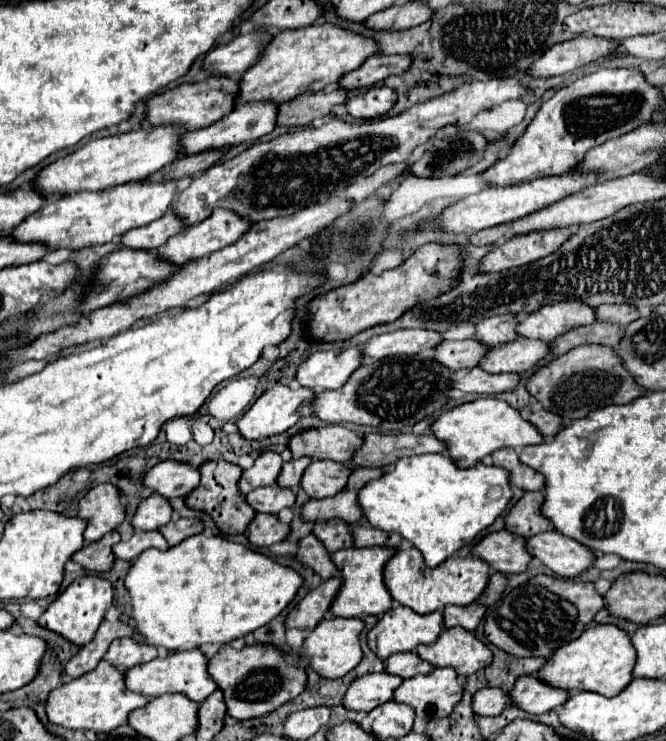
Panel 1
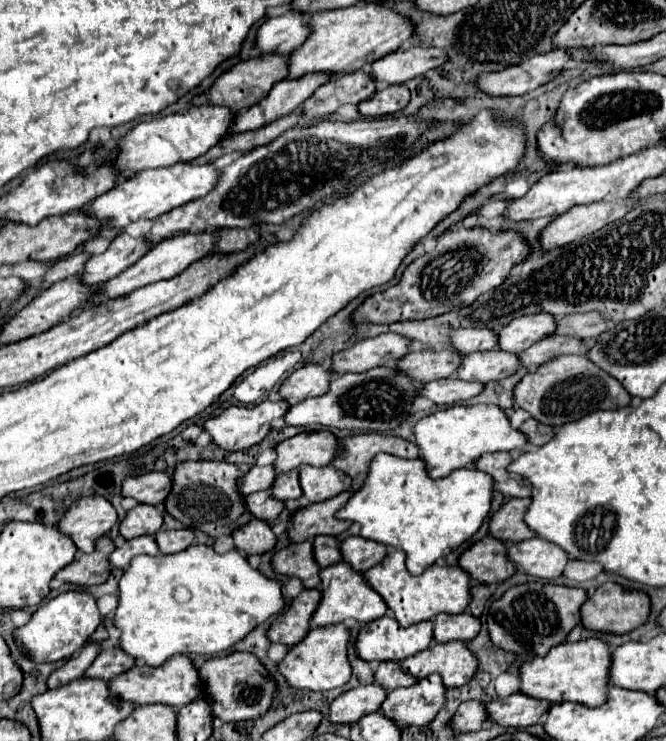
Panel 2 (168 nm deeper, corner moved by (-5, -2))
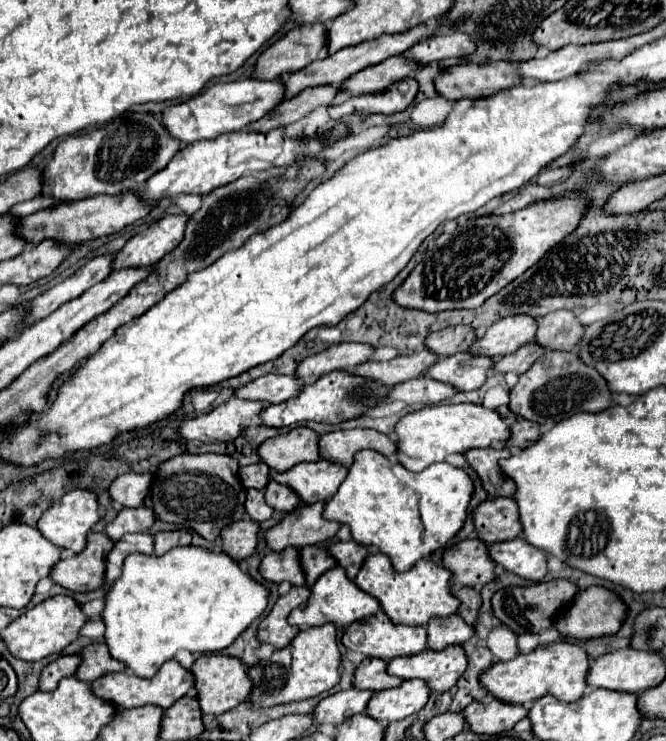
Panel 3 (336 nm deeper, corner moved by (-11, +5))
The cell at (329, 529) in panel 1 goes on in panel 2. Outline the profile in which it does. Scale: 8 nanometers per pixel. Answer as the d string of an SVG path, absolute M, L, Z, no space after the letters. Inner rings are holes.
M318 536L312 542L314 546L314 560L318 568L326 568L332 564L338 564L342 560L342 554L338 554L338 540L334 536Z

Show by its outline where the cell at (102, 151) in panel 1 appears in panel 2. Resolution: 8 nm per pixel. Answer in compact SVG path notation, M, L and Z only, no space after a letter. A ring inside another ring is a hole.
M202 104L192 106L184 114L170 114L164 118L154 118L140 122L132 132L128 132L120 142L120 156L116 160L118 168L126 172L126 176L132 176L140 170L148 168L162 168L172 166L176 162L190 162L204 152L208 152L214 144L218 144L234 124L236 112L222 106Z

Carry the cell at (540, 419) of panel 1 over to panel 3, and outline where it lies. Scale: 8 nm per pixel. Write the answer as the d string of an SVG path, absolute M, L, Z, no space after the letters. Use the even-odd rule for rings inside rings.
M518 419L512 425L512 437L508 439L508 447L528 447L534 445L540 437L540 425L528 421L528 419Z

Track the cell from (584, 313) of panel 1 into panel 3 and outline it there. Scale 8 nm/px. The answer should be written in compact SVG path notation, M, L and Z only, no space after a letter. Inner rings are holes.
M504 317L488 327L488 331L474 341L470 347L472 353L488 355L488 357L504 357L514 353L526 343L532 343L536 335L536 319L534 317Z

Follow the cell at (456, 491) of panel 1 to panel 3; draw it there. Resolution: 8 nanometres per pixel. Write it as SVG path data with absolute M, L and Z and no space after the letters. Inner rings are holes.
M360 451L338 493L326 503L324 517L350 525L358 543L378 547L392 559L396 571L408 571L416 561L446 547L464 527L472 495L474 483L468 473L450 463L434 463L422 473L412 473L382 453Z

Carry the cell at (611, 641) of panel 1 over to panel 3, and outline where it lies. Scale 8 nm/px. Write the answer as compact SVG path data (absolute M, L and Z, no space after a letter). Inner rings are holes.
M556 641L538 647L528 655L520 653L510 661L494 663L488 671L482 673L480 681L490 691L490 695L504 703L532 705L532 701L546 695L554 695L556 699L570 703L578 701L588 691L588 683L584 681L584 677L588 677L590 663L592 663L590 655L580 645L570 641Z

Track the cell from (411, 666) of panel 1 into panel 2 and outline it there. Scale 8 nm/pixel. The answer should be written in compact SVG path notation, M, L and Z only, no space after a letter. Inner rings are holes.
M382 662L378 664L376 672L374 672L374 682L380 684L382 688L386 690L394 690L394 688L400 688L400 686L412 686L414 680L412 676L406 676L396 662Z

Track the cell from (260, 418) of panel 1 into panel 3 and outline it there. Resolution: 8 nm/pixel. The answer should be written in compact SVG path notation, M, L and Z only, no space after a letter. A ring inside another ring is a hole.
M230 399L206 415L184 421L180 425L180 435L190 441L202 441L202 443L234 441L244 431L242 419L260 415L264 407L266 405L262 401Z

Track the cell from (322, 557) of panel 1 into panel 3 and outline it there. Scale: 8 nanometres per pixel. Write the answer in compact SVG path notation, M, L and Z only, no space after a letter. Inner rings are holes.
M284 549L280 553L268 553L260 563L260 573L266 581L282 583L290 581L292 585L304 585L304 571L300 569L298 549Z

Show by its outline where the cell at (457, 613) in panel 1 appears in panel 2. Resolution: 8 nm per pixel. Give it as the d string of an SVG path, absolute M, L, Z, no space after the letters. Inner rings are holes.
M462 612L458 616L436 616L434 620L434 642L444 644L452 640L468 642L480 632L480 620Z

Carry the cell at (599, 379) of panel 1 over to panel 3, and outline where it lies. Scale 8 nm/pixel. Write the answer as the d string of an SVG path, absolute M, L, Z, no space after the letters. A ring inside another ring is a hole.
M548 351L540 361L536 361L526 373L520 375L518 383L510 391L508 407L524 419L552 427L578 411L596 413L610 405L614 405L614 401L608 389L608 381L604 381L604 377L596 373L596 369L584 365L580 357L576 357L576 353L572 351L570 353Z

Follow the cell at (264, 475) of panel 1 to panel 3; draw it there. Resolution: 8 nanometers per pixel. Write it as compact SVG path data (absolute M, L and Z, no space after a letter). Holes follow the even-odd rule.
M254 463L254 465L246 465L246 467L240 467L238 475L240 475L240 481L244 487L254 487L254 489L264 489L270 481L268 477L268 465L266 463Z

